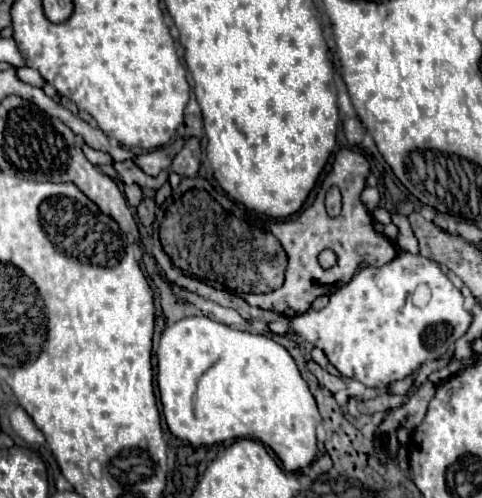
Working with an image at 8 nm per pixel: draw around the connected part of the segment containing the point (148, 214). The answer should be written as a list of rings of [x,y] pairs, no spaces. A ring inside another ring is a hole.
[[[142,199],[142,203],[138,205],[138,217],[140,217],[140,221],[142,221],[144,227],[152,227],[154,217],[156,217],[154,211],[156,211],[154,201],[152,199]]]

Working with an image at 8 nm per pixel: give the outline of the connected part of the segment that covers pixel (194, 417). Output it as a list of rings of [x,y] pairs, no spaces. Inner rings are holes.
[[[186,317],[166,327],[158,345],[158,389],[170,431],[192,445],[214,445],[228,439],[258,439],[268,445],[288,471],[308,467],[317,457],[320,415],[292,355],[266,335],[232,329],[208,317]]]

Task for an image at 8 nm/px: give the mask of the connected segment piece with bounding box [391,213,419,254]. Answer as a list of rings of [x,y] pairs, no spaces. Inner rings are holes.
[[[394,213],[391,216],[391,221],[399,229],[396,239],[398,246],[404,251],[408,251],[412,254],[417,254],[419,252],[418,241],[414,236],[407,217],[402,216],[399,213]]]

